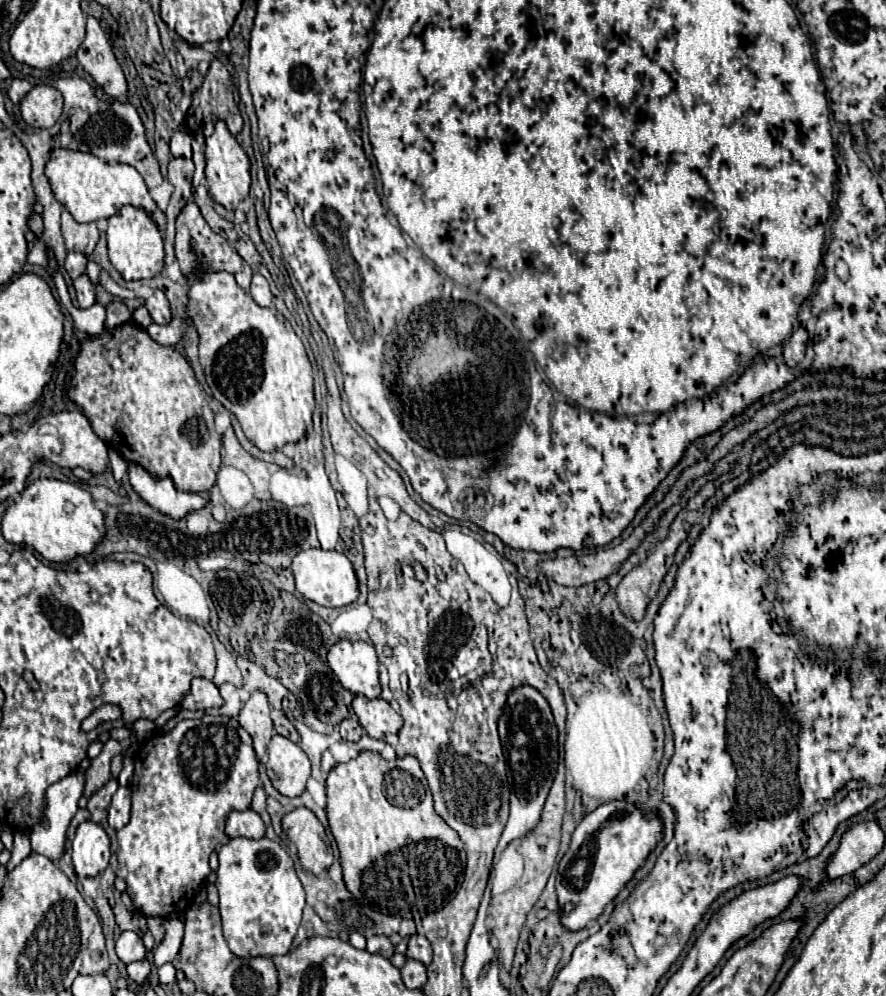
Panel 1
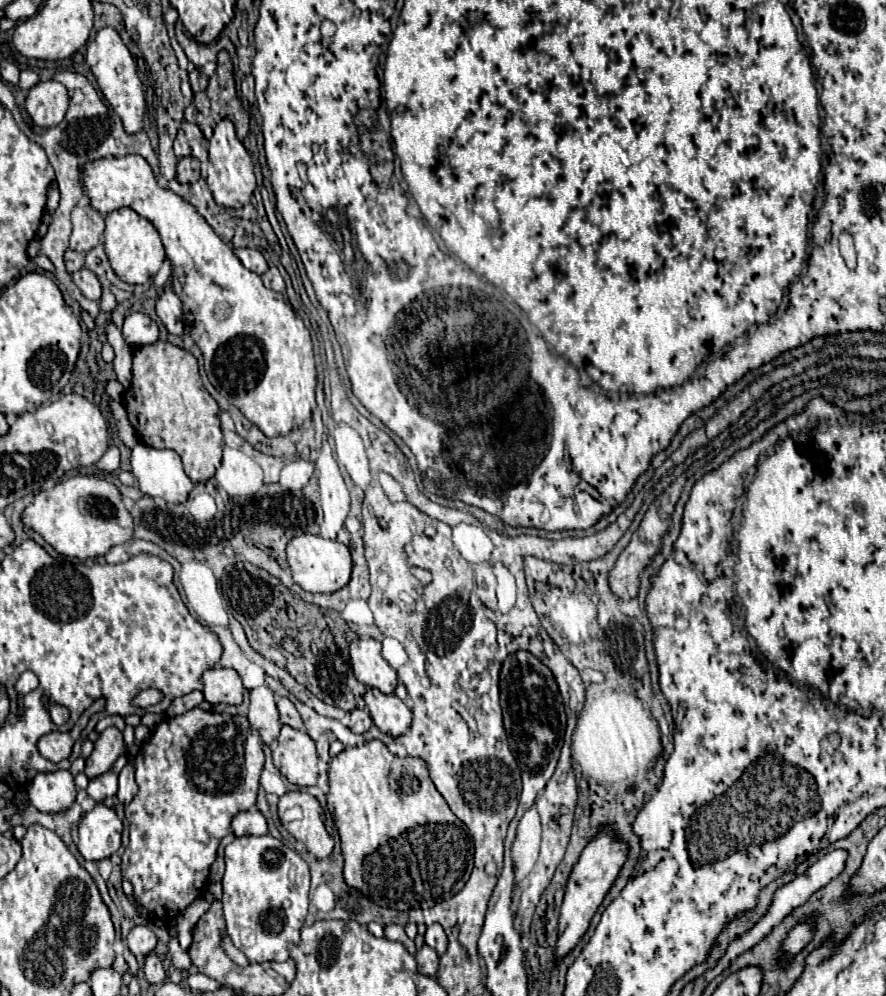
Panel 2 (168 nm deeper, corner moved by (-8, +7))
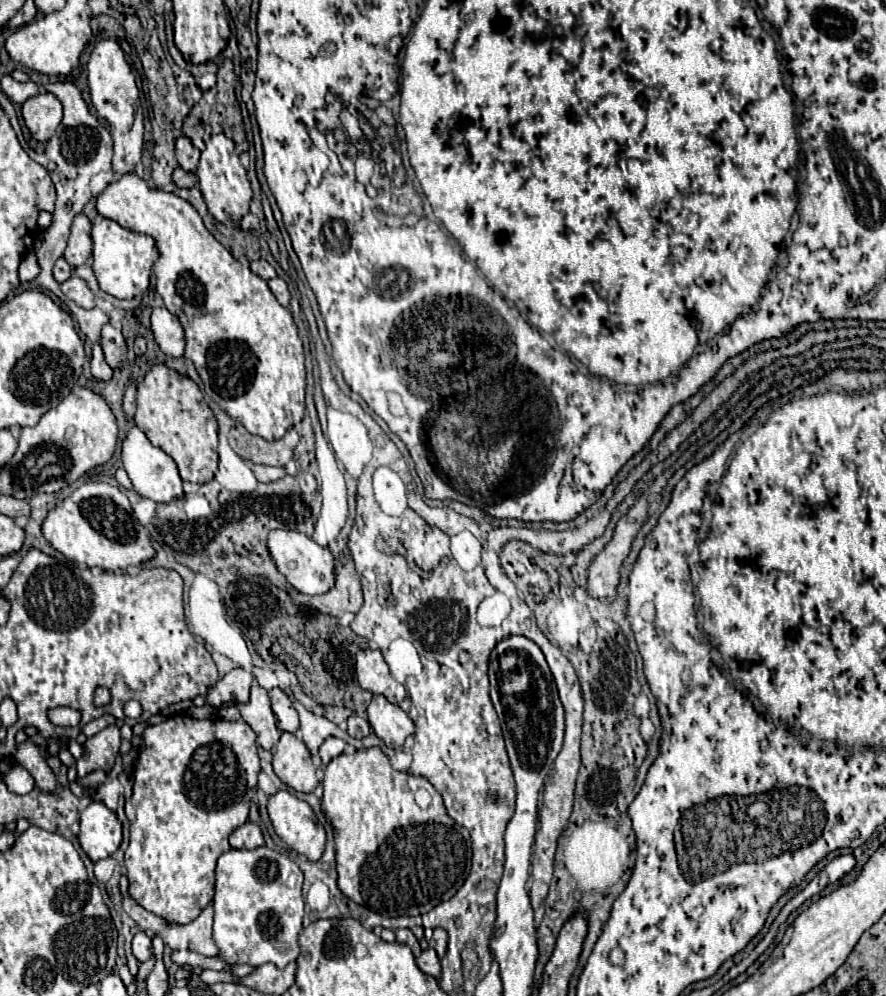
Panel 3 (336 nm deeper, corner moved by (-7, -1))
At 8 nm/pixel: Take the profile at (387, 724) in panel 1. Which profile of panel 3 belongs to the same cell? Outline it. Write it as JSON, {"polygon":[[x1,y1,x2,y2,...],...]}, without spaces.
{"polygon":[[373,696,369,708,369,726,389,748,401,748,405,738,415,732,413,720,397,704,391,704,385,696]]}

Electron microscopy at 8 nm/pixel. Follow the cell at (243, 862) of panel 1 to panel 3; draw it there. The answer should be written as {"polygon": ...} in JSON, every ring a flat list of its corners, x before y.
{"polygon":[[259,846,253,850,229,850,219,856,215,868,215,896,213,896,213,942,219,950,217,958,227,964,275,964,277,968,285,968,299,956,297,934,301,930,301,920,305,914,305,904,301,896,303,872,299,866,289,860,285,854,269,850,267,846]]}

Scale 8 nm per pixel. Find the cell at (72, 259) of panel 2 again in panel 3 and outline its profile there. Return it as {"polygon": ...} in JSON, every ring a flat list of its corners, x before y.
{"polygon":[[59,258,57,262,55,262,55,266,53,266,53,278,61,284,61,282,65,282,69,276,71,276,71,266,67,264,67,260,65,258]]}

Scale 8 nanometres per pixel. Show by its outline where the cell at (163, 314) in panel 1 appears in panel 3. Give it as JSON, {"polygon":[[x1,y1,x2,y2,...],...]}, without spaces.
{"polygon":[[155,308,151,314,151,328,155,334,155,342,159,348,171,356,171,358,181,358,183,348,185,348,185,332,181,324,175,320,167,308]]}

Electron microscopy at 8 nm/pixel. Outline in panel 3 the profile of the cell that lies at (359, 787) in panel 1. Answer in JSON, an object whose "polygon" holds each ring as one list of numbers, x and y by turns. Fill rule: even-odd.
{"polygon":[[363,748,363,750,357,750,355,754,339,754,337,758,333,758,327,768,325,768,325,778,323,778,323,798,321,798,321,808,325,812,328,821,333,828,333,838,335,838,335,862,337,862,337,874,339,874,339,890,353,902,361,904,363,900,363,906,373,910,373,912,379,912,381,916,419,916,423,912,429,912,431,908,435,908,437,904,449,900,451,896,455,896,455,892,463,886,469,870,471,870,471,844,463,832,463,828,451,820,451,816,447,816,445,808,443,808,443,798,439,796,439,792,425,780,425,778,417,778,413,774,407,774,407,772,397,772,391,768,389,764,389,758,381,752,381,748],[419,786,429,786,429,792,431,792,431,798,433,802,429,804,429,808,419,808,413,800,415,792]]}

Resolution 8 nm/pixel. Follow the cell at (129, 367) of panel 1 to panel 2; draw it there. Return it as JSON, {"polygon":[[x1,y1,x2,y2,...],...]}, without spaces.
{"polygon":[[162,340,130,348,134,354,132,382,122,394,122,404,138,440,158,450,170,448,178,452,184,472,192,482,210,480,220,466,224,440,220,430,220,408,202,386,196,358]]}

